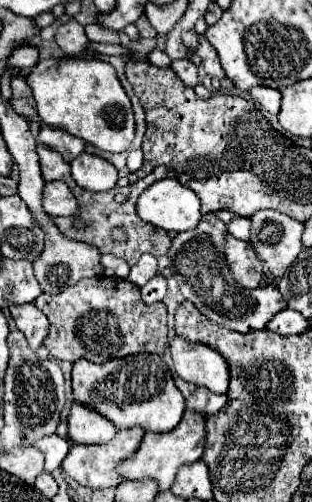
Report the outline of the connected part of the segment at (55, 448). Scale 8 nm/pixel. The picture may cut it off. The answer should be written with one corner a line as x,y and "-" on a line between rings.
58,434
52,436
42,436
40,440
34,442
34,446
46,456
46,470
52,472
62,464
62,458
68,454
70,446
64,438
60,438

